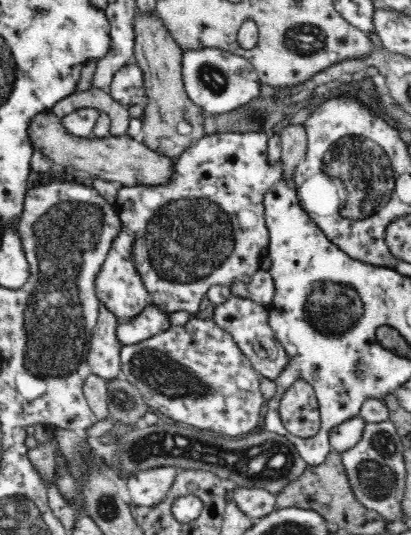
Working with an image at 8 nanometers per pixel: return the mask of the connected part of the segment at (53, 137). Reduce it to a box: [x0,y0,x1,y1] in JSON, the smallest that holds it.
[30,111,176,187]

